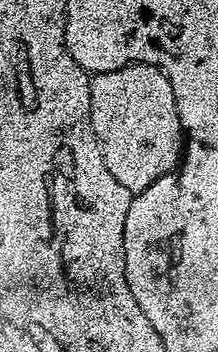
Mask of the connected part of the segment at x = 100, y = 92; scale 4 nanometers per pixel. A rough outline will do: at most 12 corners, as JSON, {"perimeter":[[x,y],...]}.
{"perimeter":[[154,65],[93,75],[89,116],[131,195],[179,165],[175,93]]}

